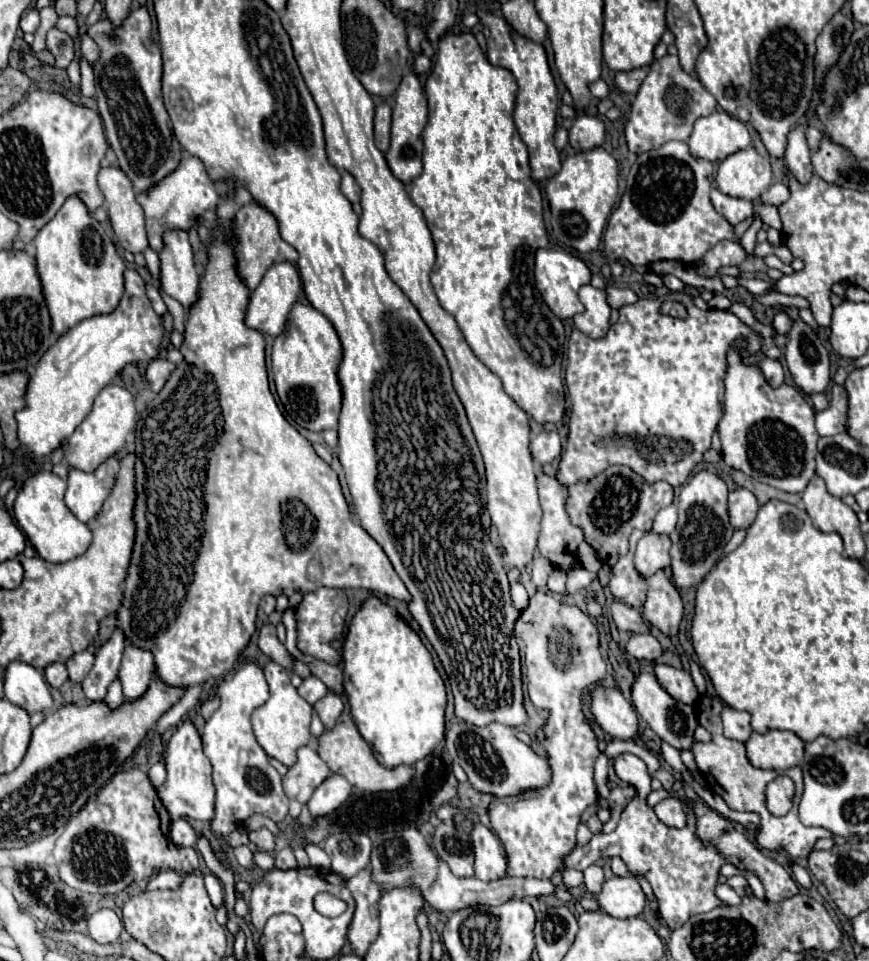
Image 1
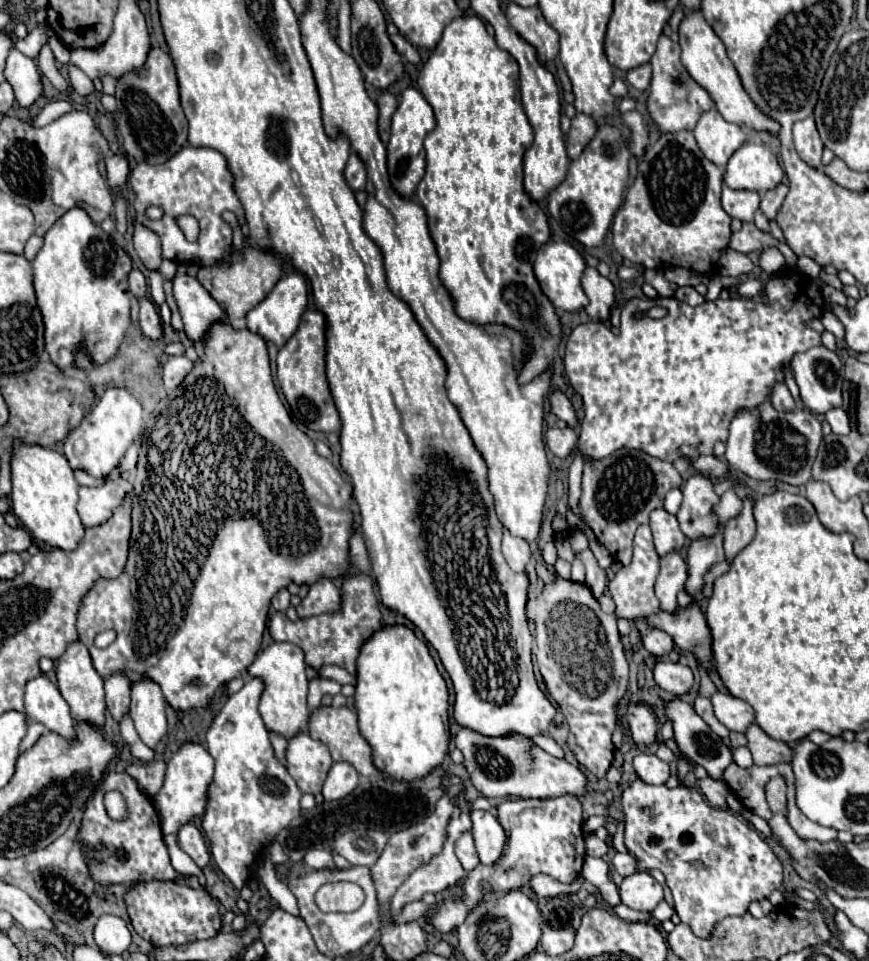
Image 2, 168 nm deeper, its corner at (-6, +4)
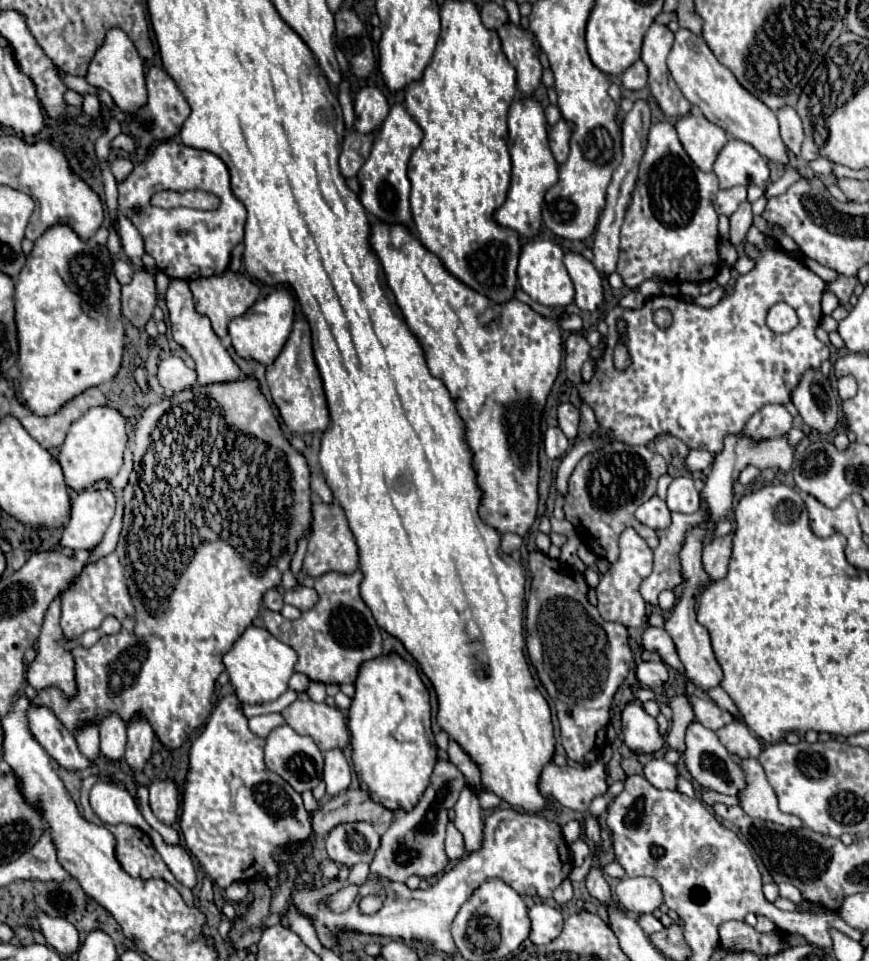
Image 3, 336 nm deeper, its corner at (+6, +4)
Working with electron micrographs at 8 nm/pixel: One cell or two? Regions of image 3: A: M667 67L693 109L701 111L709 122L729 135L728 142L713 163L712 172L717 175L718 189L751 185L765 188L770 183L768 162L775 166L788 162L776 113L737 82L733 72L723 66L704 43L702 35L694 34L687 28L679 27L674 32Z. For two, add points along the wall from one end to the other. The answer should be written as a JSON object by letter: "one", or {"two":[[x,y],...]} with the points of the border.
{"A":{"two":[[729,138],[741,139],[750,143],[768,161]]}}

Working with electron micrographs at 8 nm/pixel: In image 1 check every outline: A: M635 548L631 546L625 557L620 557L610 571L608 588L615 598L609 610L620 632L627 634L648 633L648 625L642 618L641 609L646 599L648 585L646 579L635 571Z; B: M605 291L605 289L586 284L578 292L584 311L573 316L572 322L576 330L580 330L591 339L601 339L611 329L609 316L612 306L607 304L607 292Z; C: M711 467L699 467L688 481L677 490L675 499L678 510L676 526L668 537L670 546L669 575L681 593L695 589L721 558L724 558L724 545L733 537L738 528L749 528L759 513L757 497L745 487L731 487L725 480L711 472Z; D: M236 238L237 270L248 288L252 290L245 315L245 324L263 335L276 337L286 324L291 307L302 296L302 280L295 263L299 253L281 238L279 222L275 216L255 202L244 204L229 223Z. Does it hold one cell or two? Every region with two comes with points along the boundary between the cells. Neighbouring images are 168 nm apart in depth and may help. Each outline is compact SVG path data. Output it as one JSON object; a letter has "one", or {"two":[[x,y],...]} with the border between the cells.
{"A":{"two":[[615,599],[628,605],[640,610]]},"B":"one","C":{"two":[[731,487],[727,493],[727,505],[729,521],[734,530]]},"D":{"two":[[294,263],[287,259],[277,260],[262,275],[254,290]]}}

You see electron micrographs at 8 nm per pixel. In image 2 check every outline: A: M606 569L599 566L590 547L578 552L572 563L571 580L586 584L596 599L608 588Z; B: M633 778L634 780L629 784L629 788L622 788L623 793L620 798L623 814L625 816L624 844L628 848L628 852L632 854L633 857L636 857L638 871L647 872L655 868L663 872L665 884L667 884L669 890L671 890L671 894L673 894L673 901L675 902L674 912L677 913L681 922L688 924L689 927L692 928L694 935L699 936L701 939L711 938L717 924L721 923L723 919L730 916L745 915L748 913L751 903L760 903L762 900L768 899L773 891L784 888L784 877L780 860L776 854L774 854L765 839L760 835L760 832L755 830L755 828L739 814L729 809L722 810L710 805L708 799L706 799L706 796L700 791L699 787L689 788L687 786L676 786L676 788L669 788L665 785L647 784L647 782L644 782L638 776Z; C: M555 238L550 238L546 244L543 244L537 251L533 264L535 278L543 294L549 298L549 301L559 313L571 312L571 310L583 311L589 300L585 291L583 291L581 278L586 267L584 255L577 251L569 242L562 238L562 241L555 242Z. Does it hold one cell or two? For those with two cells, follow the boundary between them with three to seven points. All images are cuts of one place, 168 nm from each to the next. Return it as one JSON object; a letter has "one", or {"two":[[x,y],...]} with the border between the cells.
{"A":{"two":[[577,554],[585,568],[584,582]]},"B":"one","C":"one"}

